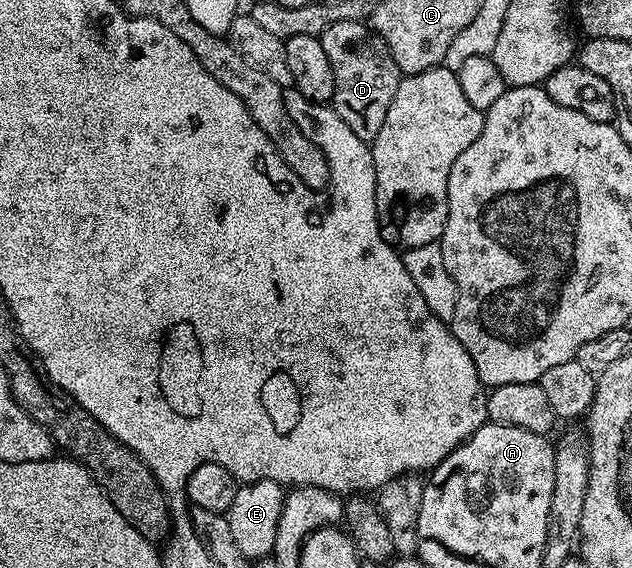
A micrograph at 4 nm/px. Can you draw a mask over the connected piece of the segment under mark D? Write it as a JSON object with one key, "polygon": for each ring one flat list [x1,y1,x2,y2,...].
{"polygon":[[340,20,327,26,327,30,323,30,319,38,323,42,323,51,327,53,335,74,331,107,339,114,339,118,343,118,343,122,347,122,347,126,351,126,354,136,358,136,362,142,372,142,375,134,379,134,383,126,383,118,387,118,387,109,391,106,391,98,395,98,395,90,403,74,391,58,385,41,368,23,360,20]]}

